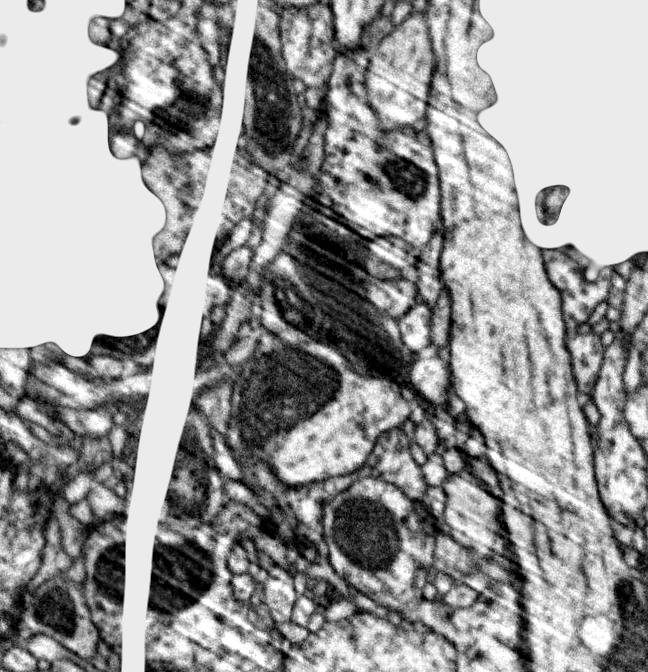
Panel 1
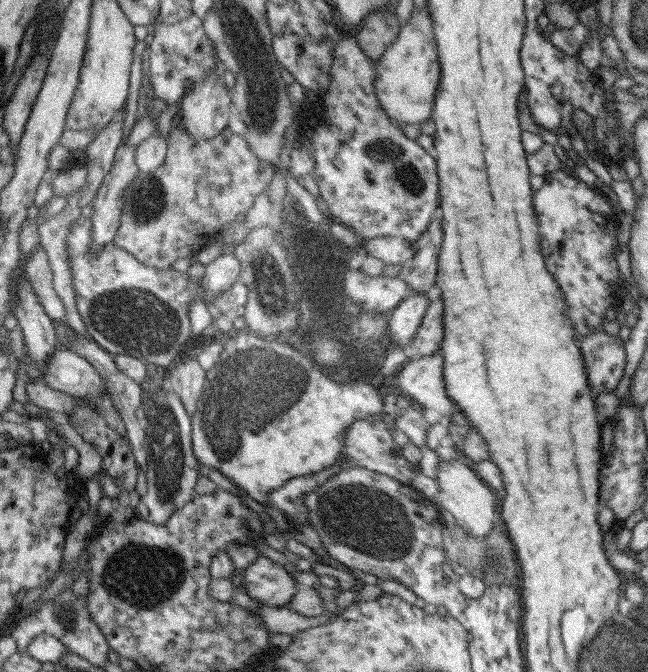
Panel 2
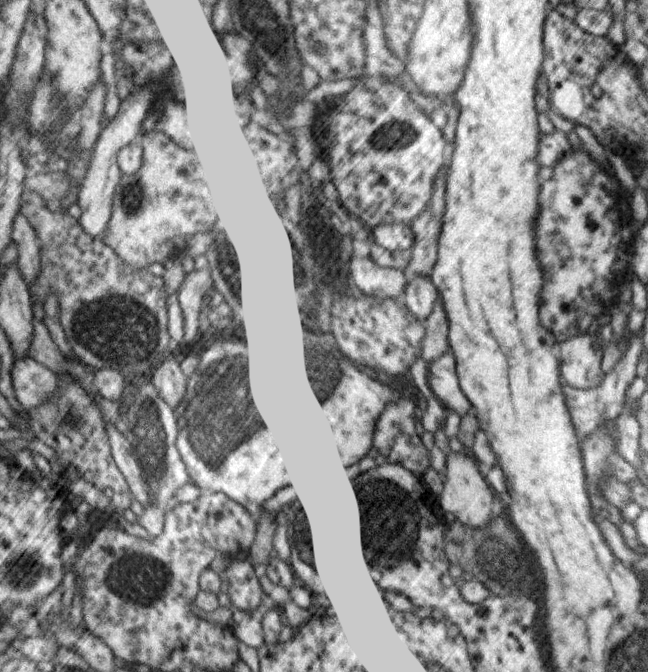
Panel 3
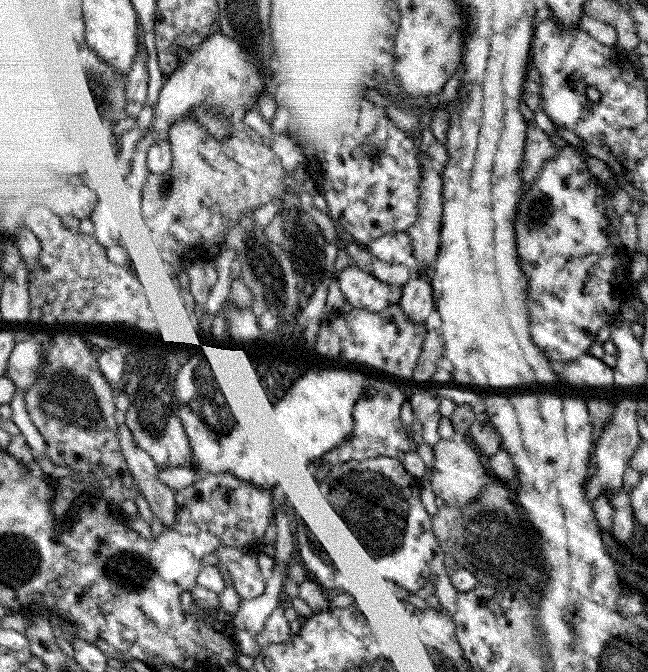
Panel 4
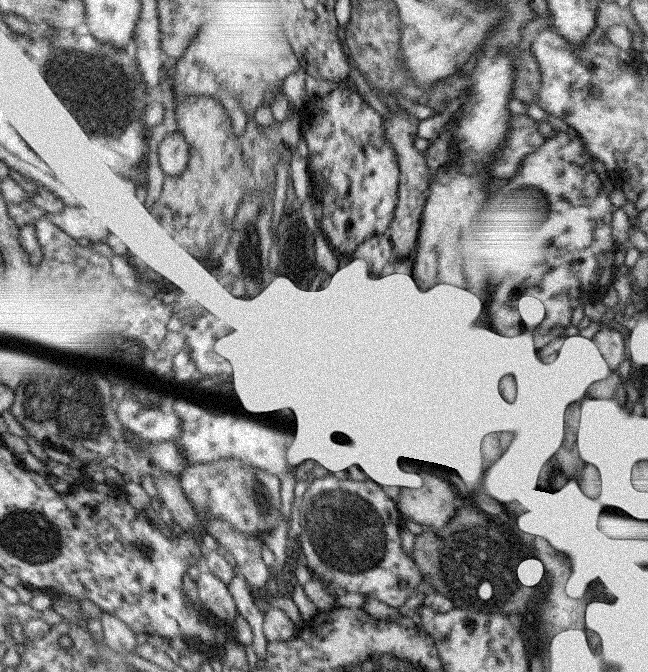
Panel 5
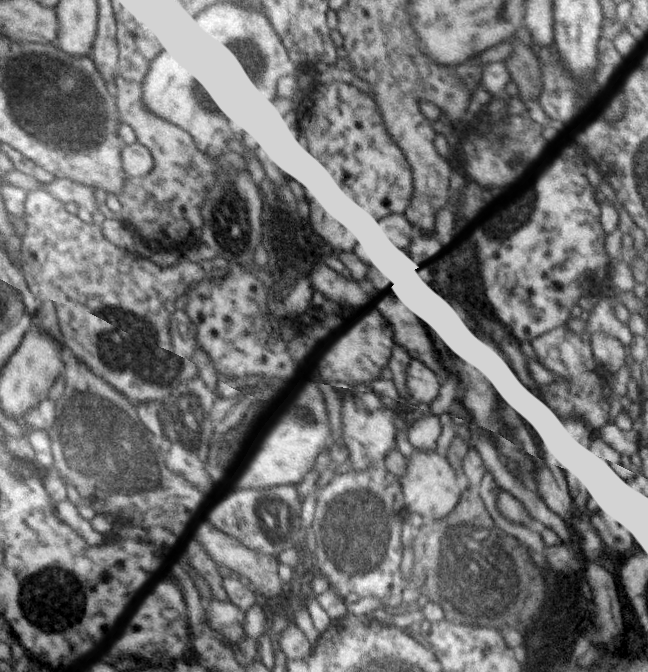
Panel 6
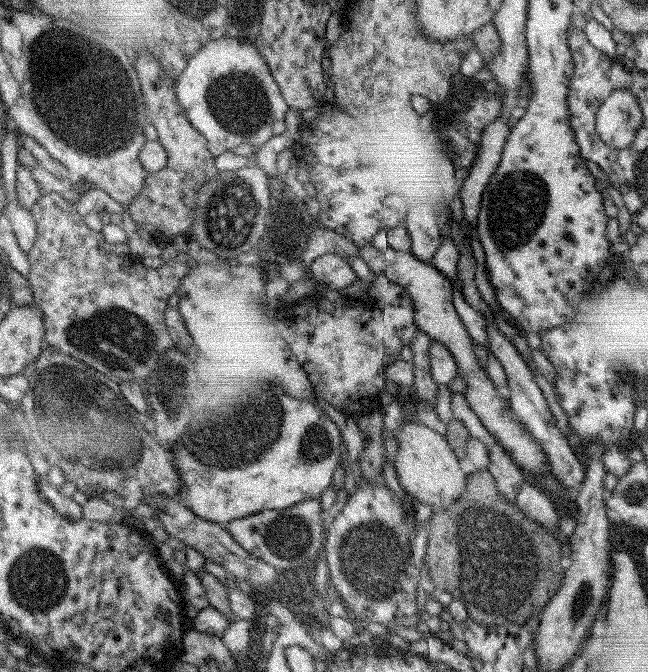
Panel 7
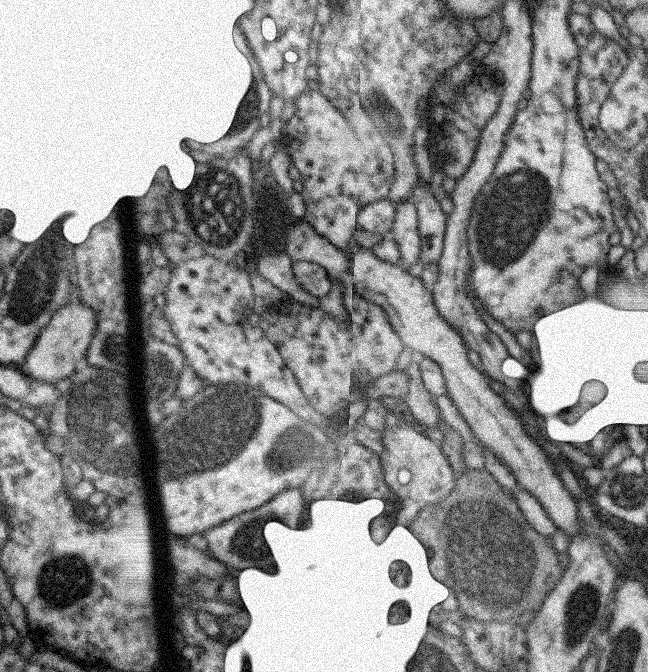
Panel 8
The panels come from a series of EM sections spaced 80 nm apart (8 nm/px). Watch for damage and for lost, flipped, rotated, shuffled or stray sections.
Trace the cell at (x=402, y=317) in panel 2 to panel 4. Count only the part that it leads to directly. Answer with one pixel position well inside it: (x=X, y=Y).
(x=415, y=298)

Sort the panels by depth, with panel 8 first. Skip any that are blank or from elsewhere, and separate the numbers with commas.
8, 7, 6, 5, 4, 3, 2, 1

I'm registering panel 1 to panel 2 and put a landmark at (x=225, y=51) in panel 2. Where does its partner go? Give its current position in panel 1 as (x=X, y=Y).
(x=216, y=61)

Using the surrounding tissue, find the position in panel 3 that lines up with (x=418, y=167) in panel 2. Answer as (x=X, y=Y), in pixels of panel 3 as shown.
(x=428, y=150)

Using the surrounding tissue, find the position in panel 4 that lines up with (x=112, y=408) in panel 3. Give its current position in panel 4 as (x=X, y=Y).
(x=116, y=388)

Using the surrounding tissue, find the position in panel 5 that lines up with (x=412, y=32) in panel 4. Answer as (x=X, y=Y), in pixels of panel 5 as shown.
(x=407, y=36)

